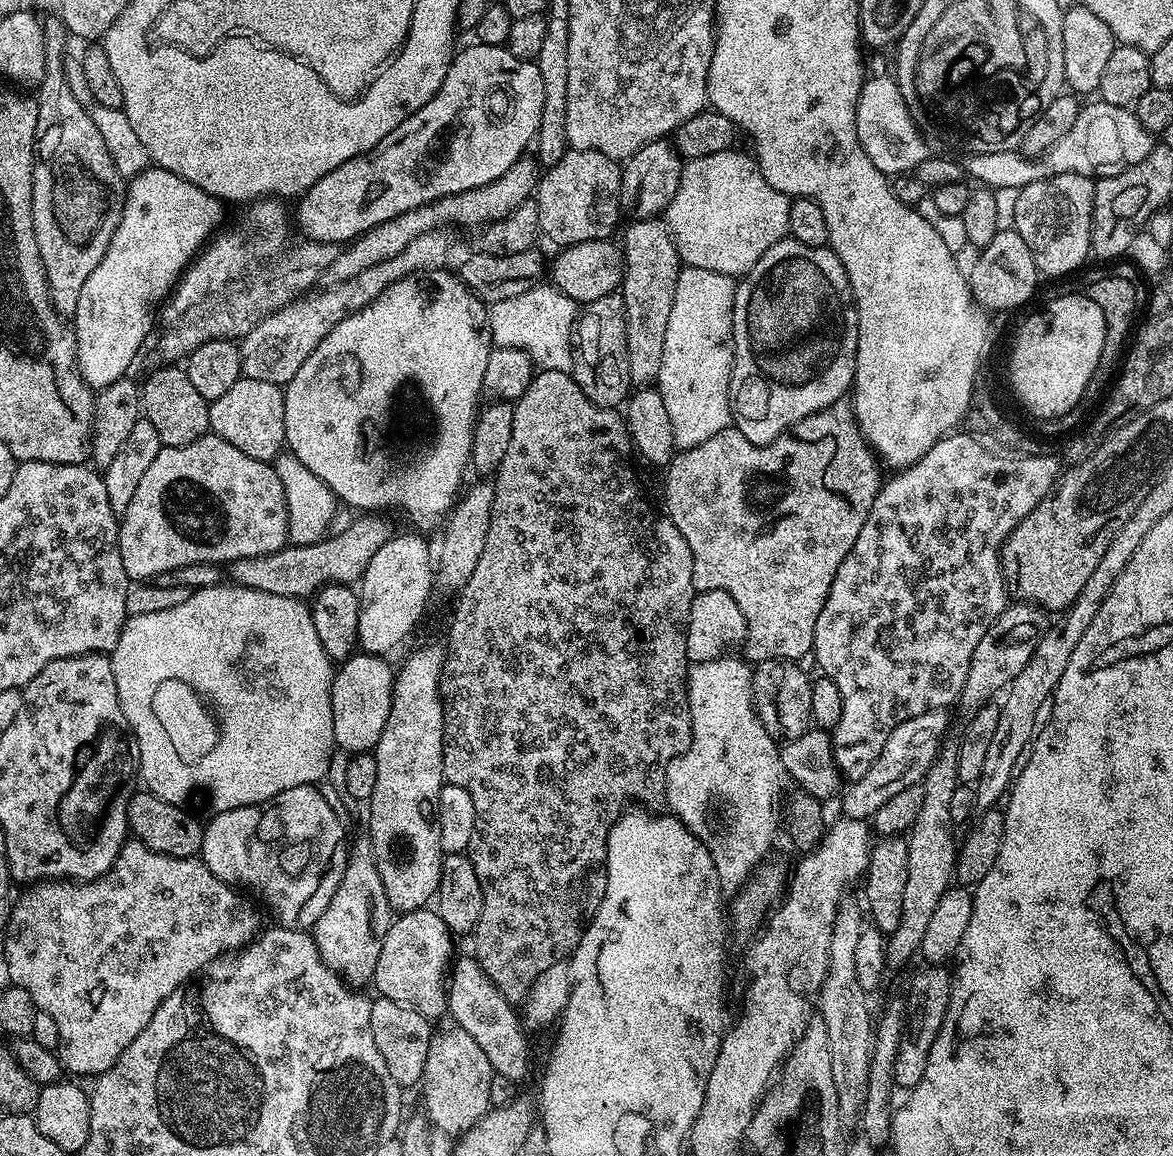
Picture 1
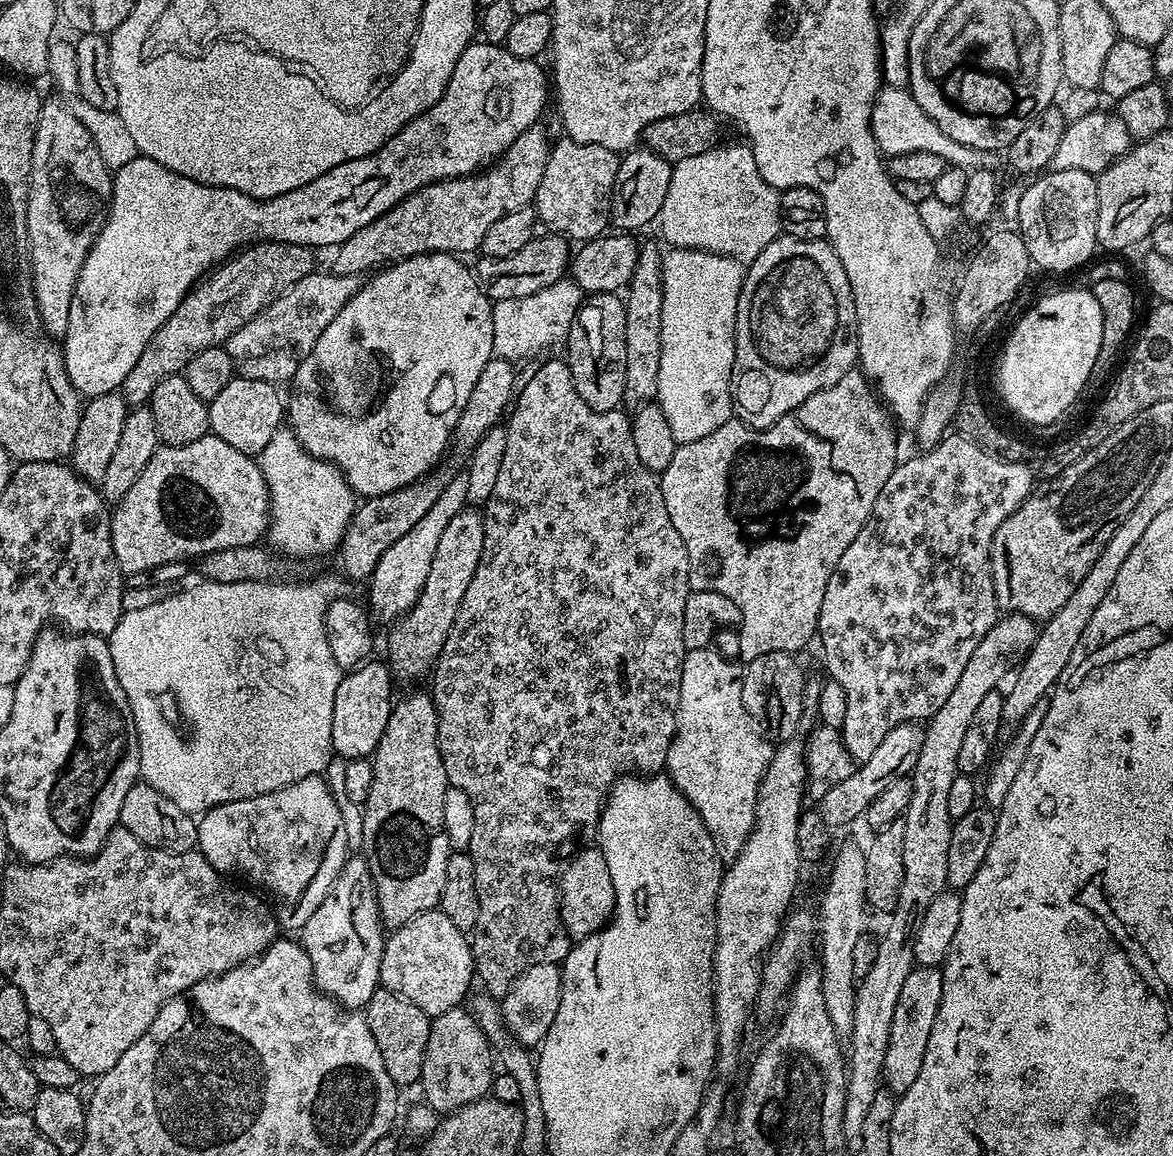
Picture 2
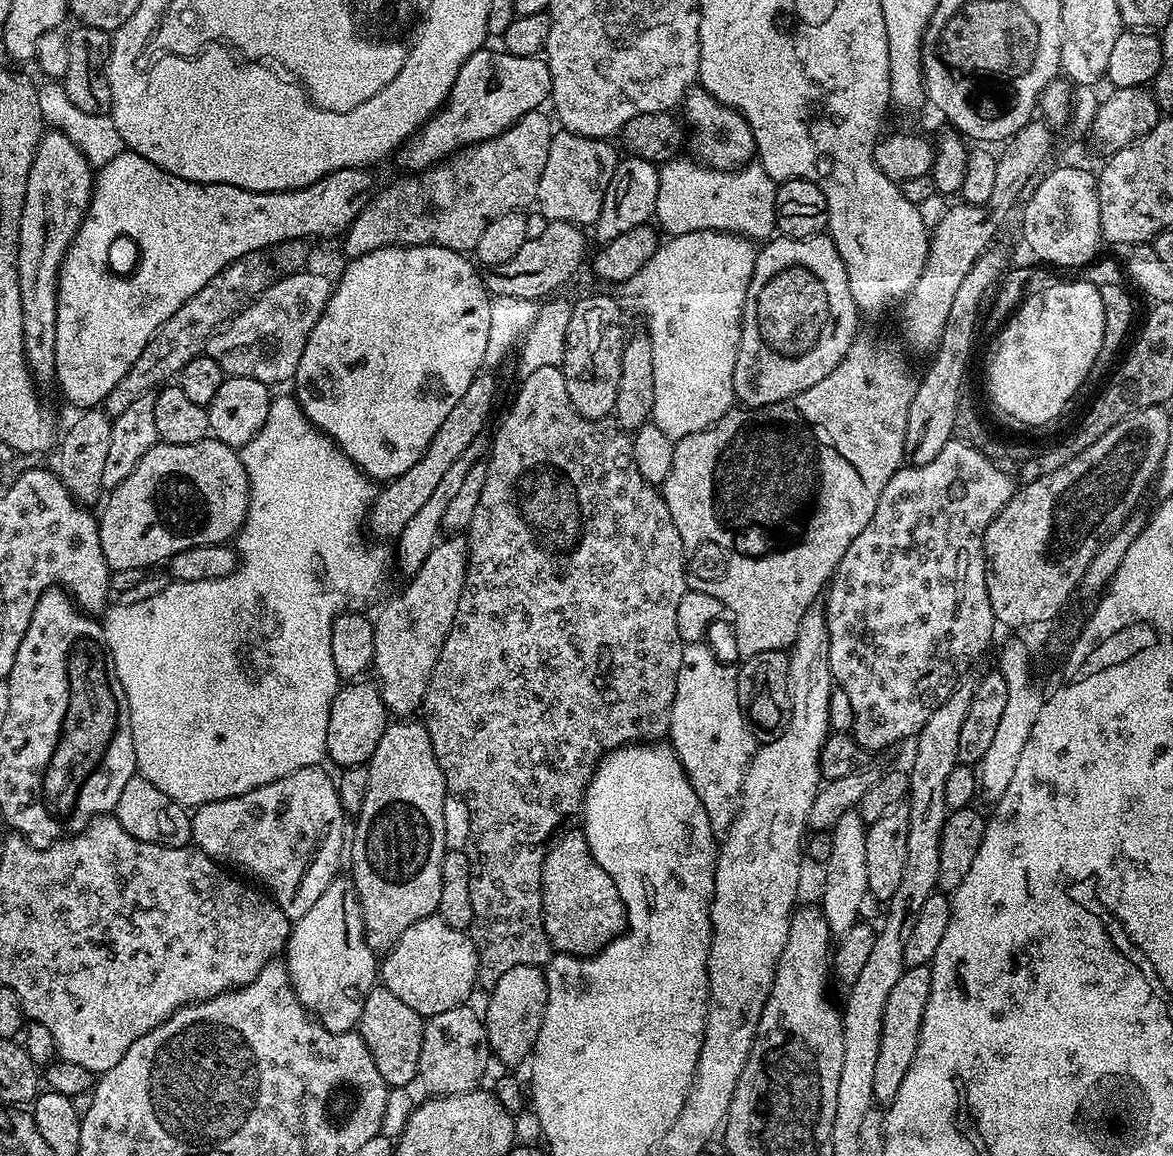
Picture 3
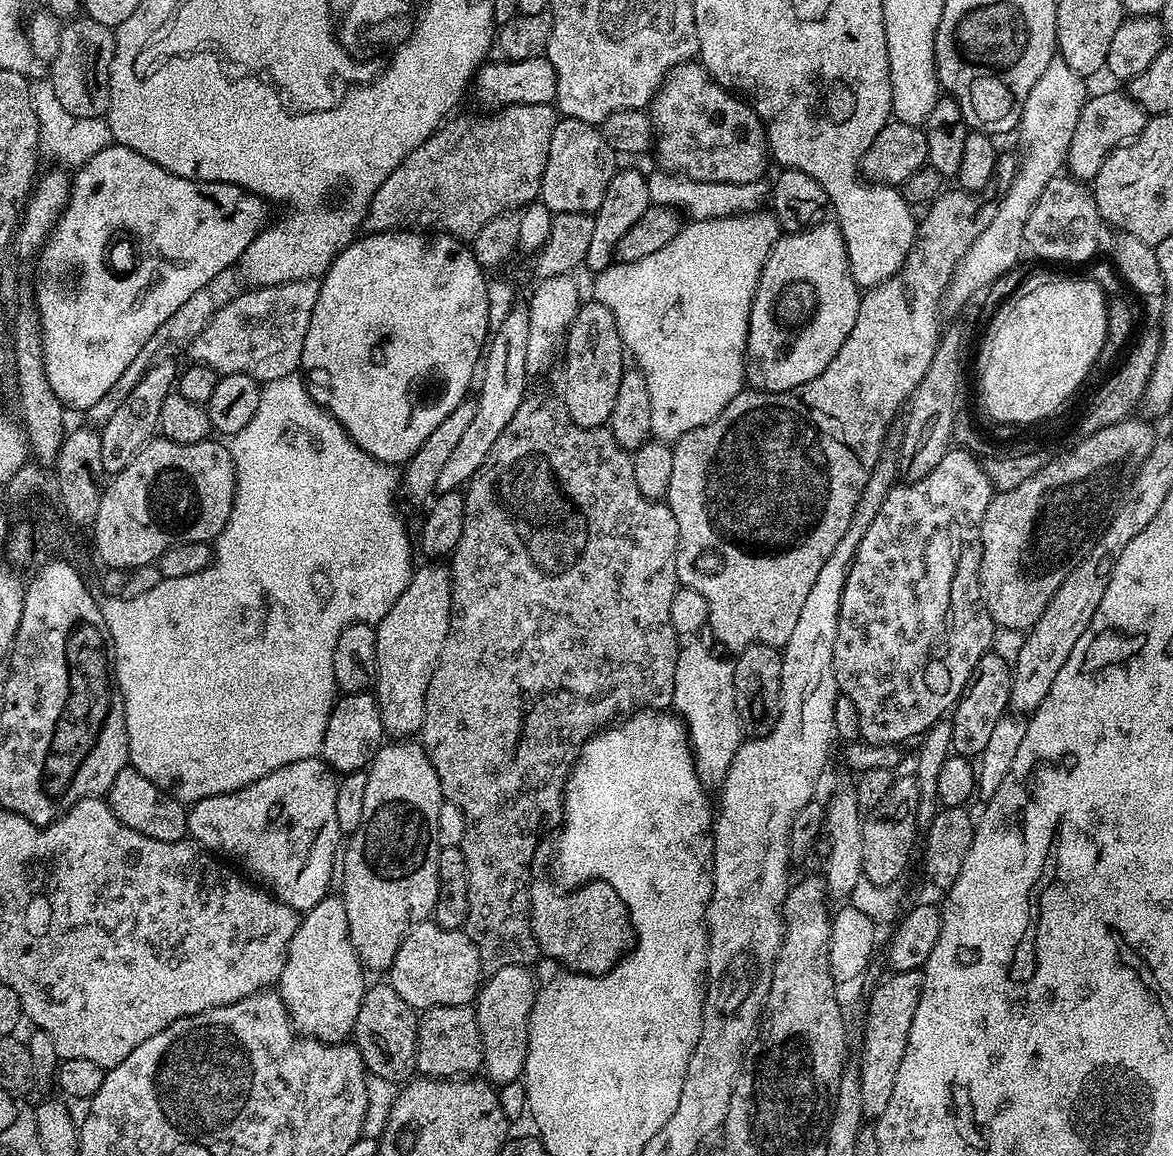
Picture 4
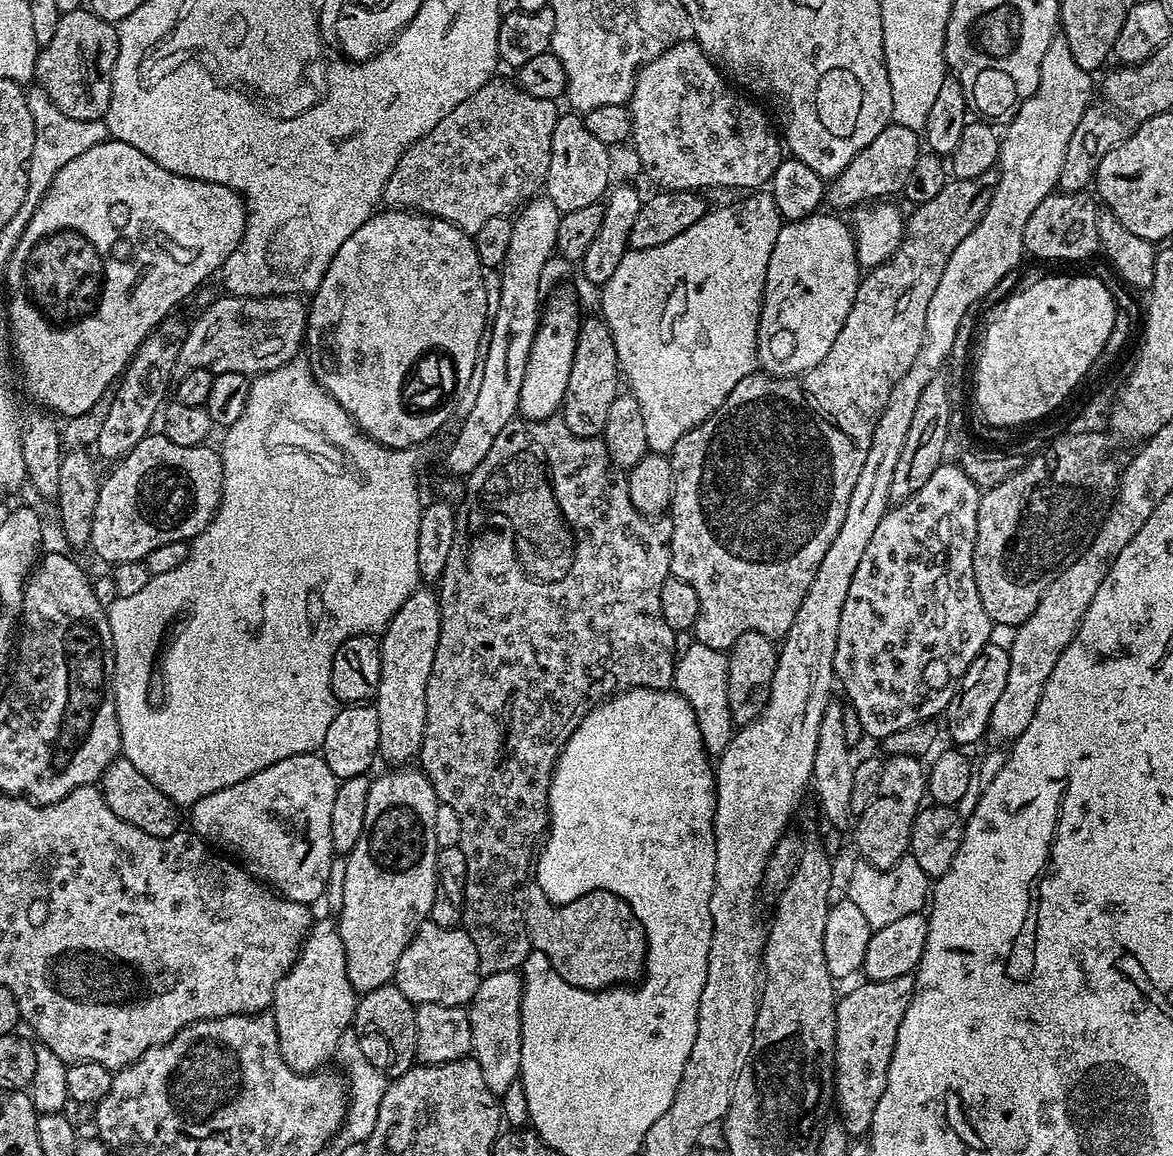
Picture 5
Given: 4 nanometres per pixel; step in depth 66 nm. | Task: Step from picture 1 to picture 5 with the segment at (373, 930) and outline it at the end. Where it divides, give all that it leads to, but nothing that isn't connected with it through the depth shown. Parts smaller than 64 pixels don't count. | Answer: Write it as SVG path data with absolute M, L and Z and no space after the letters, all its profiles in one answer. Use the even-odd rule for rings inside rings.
M317 919L308 929L308 937L300 948L300 956L289 972L278 982L272 995L270 1011L278 1030L278 1046L286 1066L295 1072L317 1072L325 1067L329 1059L335 1057L338 1042L342 1034L352 1028L352 1019L356 1016L358 994L354 986L350 986L350 978L346 974L346 950L342 946L340 929L337 921Z

